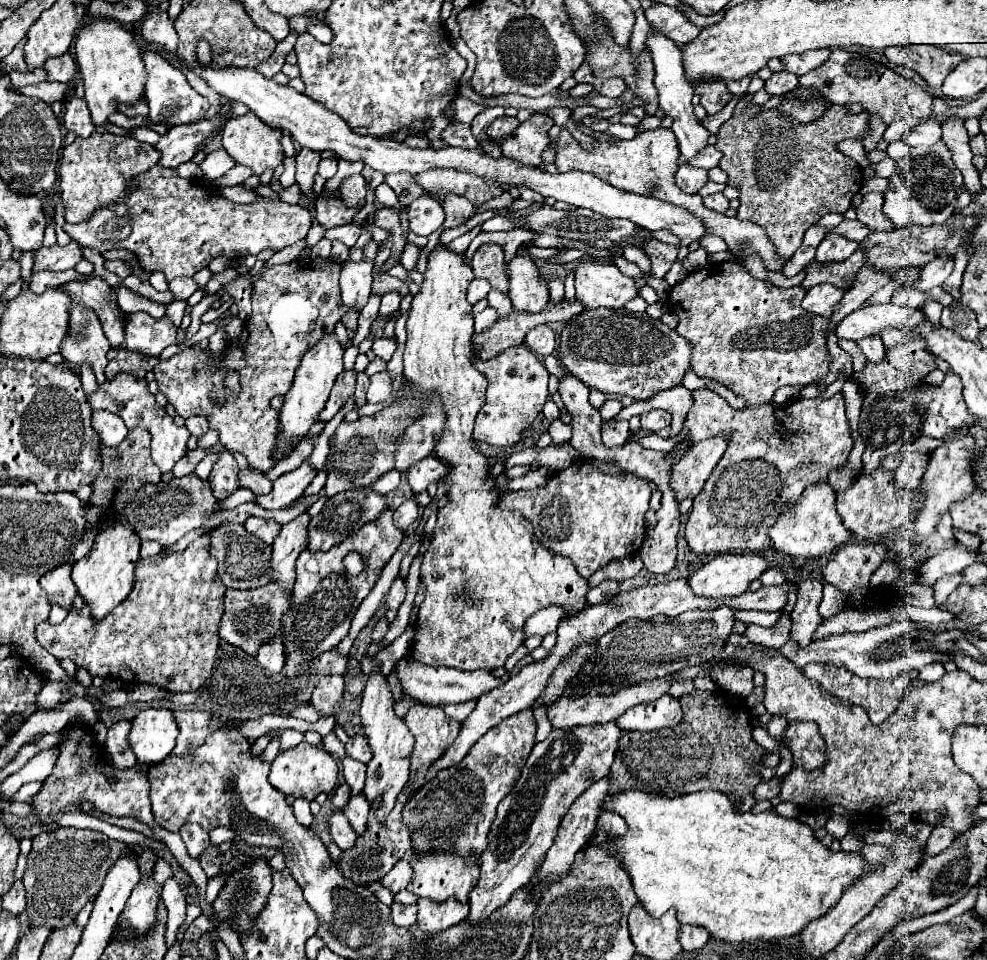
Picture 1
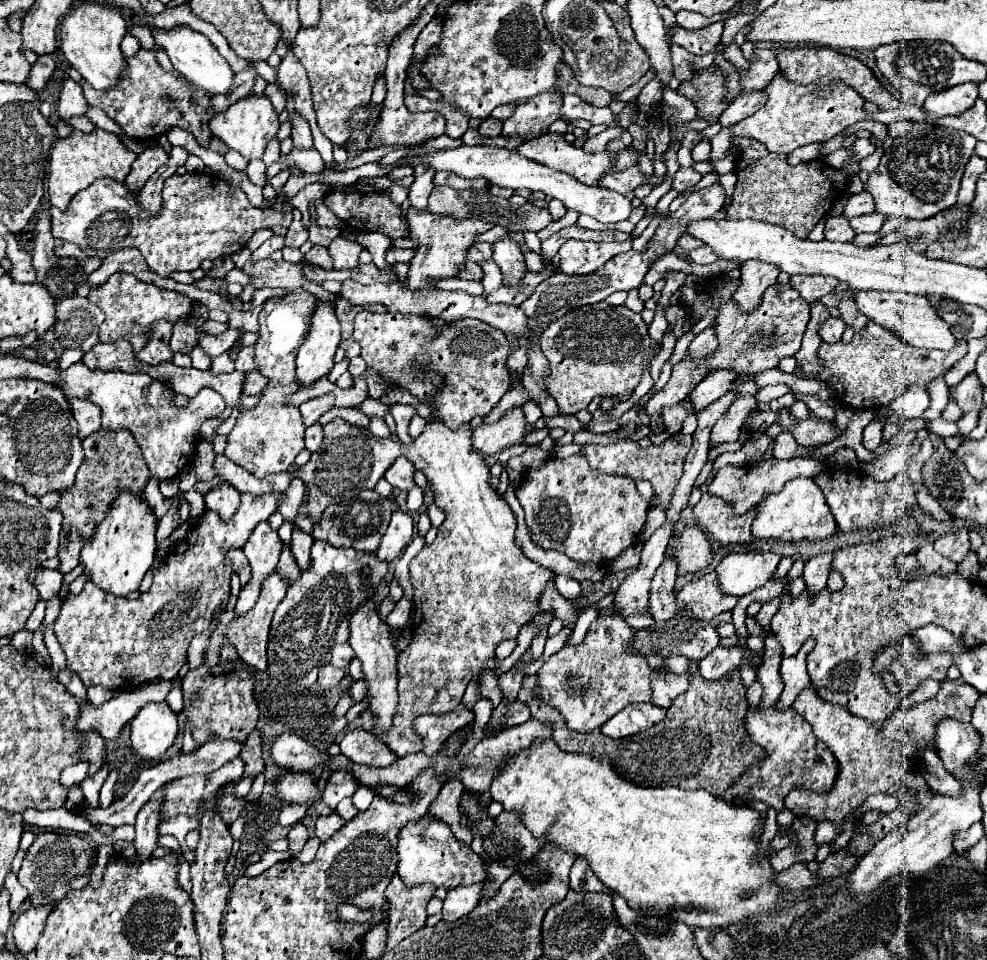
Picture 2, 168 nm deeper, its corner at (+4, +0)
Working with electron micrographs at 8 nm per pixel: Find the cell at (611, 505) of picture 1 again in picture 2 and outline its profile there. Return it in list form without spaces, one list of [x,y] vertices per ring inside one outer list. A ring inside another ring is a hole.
[[[581,453],[565,459],[551,457],[539,469],[527,471],[521,485],[515,489],[515,495],[525,511],[525,521],[533,543],[543,549],[555,549],[559,553],[565,553],[569,559],[579,563],[613,561],[637,539],[649,511],[649,503],[639,495],[635,483],[629,477],[609,475],[591,469]]]

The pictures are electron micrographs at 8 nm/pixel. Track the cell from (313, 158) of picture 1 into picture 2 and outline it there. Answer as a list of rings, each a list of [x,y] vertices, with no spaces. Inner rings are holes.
[[[291,113],[291,139],[293,139],[293,145],[295,147],[301,147],[301,149],[309,149],[313,147],[313,137],[311,137],[311,129],[309,129],[309,123],[303,115],[299,113]]]

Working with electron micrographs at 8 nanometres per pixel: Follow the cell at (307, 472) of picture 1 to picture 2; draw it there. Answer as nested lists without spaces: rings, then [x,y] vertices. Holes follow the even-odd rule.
[[[281,493],[271,495],[241,495],[241,507],[239,513],[223,525],[215,513],[205,511],[197,525],[189,531],[189,535],[171,545],[169,555],[163,559],[163,563],[153,571],[153,585],[147,593],[139,595],[139,599],[125,599],[125,597],[111,597],[111,593],[103,593],[97,585],[91,581],[85,583],[83,591],[79,595],[67,595],[63,599],[59,617],[53,623],[55,635],[61,643],[61,649],[67,659],[67,669],[77,673],[85,687],[91,685],[103,685],[107,689],[115,691],[127,691],[137,689],[139,685],[151,683],[151,681],[169,681],[175,679],[179,669],[187,661],[187,647],[191,639],[197,633],[203,633],[213,619],[215,609],[221,605],[227,605],[229,601],[229,579],[231,579],[231,565],[225,565],[225,555],[231,547],[241,549],[253,529],[267,521],[269,515],[277,509]]]

